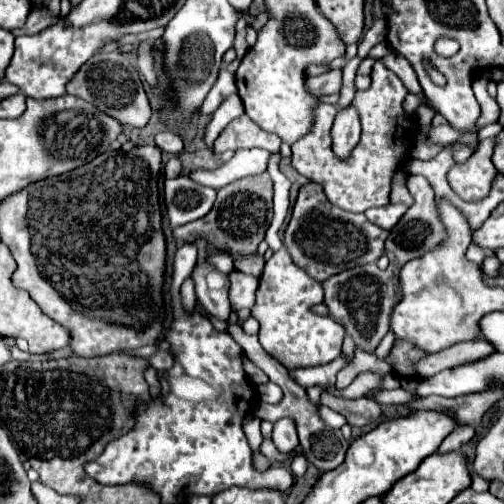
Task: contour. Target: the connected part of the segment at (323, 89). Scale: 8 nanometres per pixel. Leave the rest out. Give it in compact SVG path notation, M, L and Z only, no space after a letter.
M329 69L317 77L309 77L307 85L311 87L311 91L315 91L315 95L331 95L341 89L341 75L341 69Z

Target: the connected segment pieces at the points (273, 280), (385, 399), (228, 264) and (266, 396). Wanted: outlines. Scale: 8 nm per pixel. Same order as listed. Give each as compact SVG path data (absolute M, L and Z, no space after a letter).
M275 251L259 277L257 301L251 313L261 325L259 343L263 343L263 349L287 367L325 365L341 353L345 336L343 326L329 316L315 315L311 311L315 303L321 303L321 283L295 267L287 251Z
M402 388L396 390L379 391L373 396L373 400L379 404L396 404L396 405L406 404L418 398L419 396L412 395Z
M215 251L213 255L207 257L207 261L213 263L213 265L215 265L219 271L223 271L223 273L231 273L231 271L233 271L233 257L227 255L227 253Z
M273 382L262 384L260 385L260 388L258 386L257 390L260 394L260 400L262 402L277 404L283 398L283 392L281 388Z

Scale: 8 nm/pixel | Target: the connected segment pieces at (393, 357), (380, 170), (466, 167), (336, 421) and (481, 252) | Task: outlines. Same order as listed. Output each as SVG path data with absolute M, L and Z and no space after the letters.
M395 343L387 363L395 363L393 373L399 377L413 377L411 375L411 363L415 363L415 359L421 359L425 353L423 351L413 351L413 347L407 347L407 343Z
M375 61L371 71L371 87L363 93L357 93L353 105L359 111L361 119L361 139L351 151L351 159L339 159L331 147L331 128L334 122L334 106L321 103L317 107L315 127L305 139L293 143L293 167L307 177L309 181L321 183L327 199L345 211L365 213L371 207L383 207L389 203L391 193L391 177L393 169L401 163L401 159L411 151L411 127L405 127L405 115L401 103L407 95L401 79L389 71L383 61Z
M481 141L475 155L449 171L449 185L461 199L481 199L491 187L495 167L491 163L493 141Z
M323 405L319 407L319 417L321 417L321 421L331 427L331 429L339 429L341 425L347 423L347 421L343 419L343 415L339 415L339 413Z
M471 245L469 249L467 249L467 257L471 259L471 261L475 261L477 265L481 265L487 257L495 257L495 251L493 249L485 249L485 247L479 247L479 245Z

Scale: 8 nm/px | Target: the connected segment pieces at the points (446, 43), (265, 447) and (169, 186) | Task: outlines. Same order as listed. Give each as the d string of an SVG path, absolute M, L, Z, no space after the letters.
M443 37L443 39L439 39L439 41L435 43L435 51L437 51L439 55L455 55L457 49L459 49L459 45L455 45L455 43L453 43L451 39L447 39L447 37Z
M263 439L260 451L267 457L270 464L284 462L294 457L293 452L286 454L279 452L271 439Z
M185 175L165 179L163 195L171 227L179 227L205 217L215 203L215 189L197 185Z

